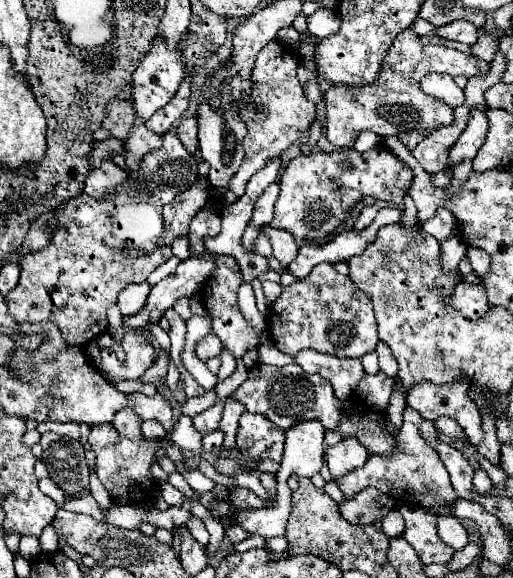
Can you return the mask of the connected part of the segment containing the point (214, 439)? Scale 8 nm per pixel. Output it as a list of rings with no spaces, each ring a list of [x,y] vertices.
[[[216,429],[216,431],[212,431],[212,433],[208,433],[208,435],[204,435],[204,439],[202,439],[202,445],[204,445],[204,451],[212,451],[212,449],[220,449],[222,447],[222,439],[224,435],[220,433],[220,429]]]

